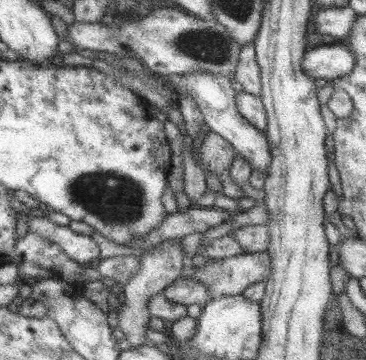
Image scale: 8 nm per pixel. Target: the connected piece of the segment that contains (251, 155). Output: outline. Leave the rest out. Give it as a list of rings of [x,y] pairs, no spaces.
[[[193,71],[171,79],[176,93],[190,96],[201,109],[205,124],[214,130],[214,133],[222,136],[233,145],[235,151],[252,166],[252,170],[263,172],[264,178],[268,178],[268,170],[271,164],[271,145],[267,134],[260,128],[252,125],[239,111],[236,103],[236,92],[232,88],[232,77]]]

